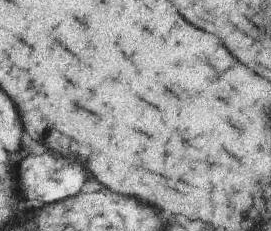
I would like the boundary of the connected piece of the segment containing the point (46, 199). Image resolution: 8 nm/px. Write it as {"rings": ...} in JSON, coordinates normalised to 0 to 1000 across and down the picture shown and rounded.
{"rings":[[[170,658],[155,675],[96,675],[66,701],[59,719],[59,805],[66,805],[66,831],[74,848],[89,857],[89,883],[96,900],[148,900],[155,883],[192,883],[192,874],[221,874],[251,848],[273,848],[310,779],[317,779],[317,745],[310,745],[310,719],[288,710],[273,684],[236,684],[221,667],[192,667],[192,658]]]}

